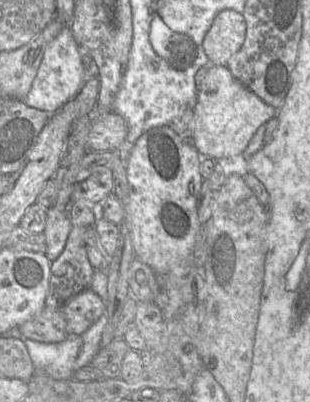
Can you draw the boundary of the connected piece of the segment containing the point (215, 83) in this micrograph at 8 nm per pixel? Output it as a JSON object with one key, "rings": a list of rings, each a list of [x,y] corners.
{"rings":[[[209,64],[194,108],[193,146],[202,157],[235,160],[242,157],[257,129],[277,115],[277,109],[240,82],[227,66]]]}

